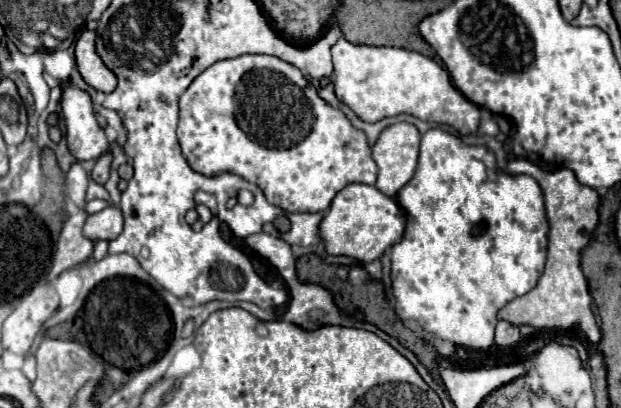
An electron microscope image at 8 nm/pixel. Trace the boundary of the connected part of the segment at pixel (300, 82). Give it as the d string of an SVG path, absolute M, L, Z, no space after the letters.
M240 55L218 61L202 71L182 95L182 129L178 123L178 141L184 157L198 173L236 173L258 185L268 203L288 213L326 211L336 193L346 185L374 185L378 177L366 133L352 127L340 109L326 103L298 67L272 55Z

